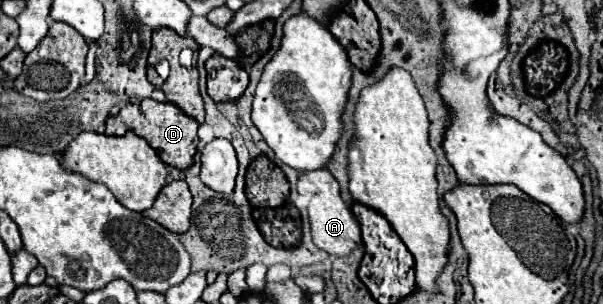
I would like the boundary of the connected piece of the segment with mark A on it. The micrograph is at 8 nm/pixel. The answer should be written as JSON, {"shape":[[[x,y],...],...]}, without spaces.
{"shape":[[[316,169],[316,171],[304,171],[298,177],[298,193],[308,197],[308,217],[312,225],[312,239],[314,245],[324,249],[330,255],[342,257],[348,255],[354,247],[360,245],[360,225],[356,217],[352,215],[350,207],[340,197],[338,181],[332,177],[328,169]]]}

